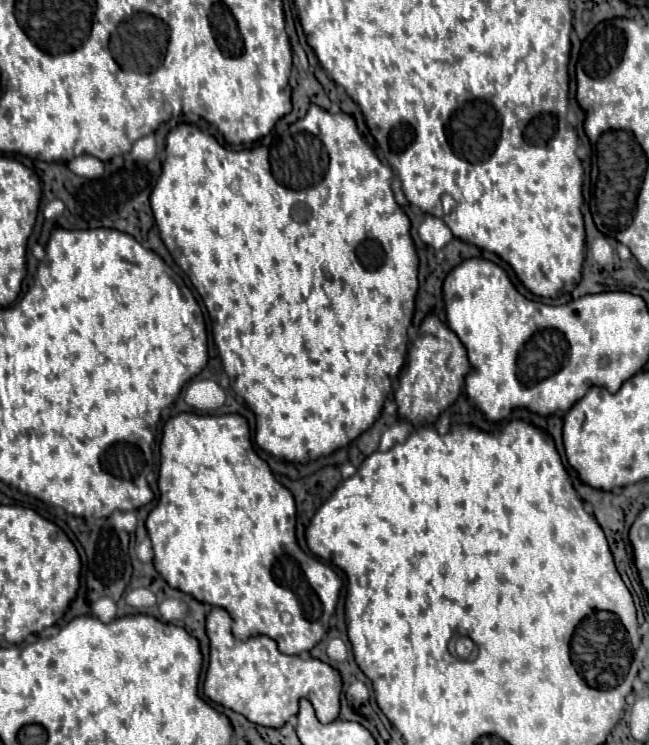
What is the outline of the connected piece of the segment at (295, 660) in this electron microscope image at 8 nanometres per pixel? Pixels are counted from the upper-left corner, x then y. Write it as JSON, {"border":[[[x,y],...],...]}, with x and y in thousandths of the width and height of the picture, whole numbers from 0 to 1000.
{"border":[[[327,816],[317,827],[317,851],[324,859],[324,889],[314,910],[314,932],[398,974],[431,977],[459,956],[462,937],[481,942],[496,972],[521,964],[524,956],[524,907],[521,902],[487,886],[435,878],[422,859],[391,854],[367,862],[357,851],[357,830],[342,816]]]}

